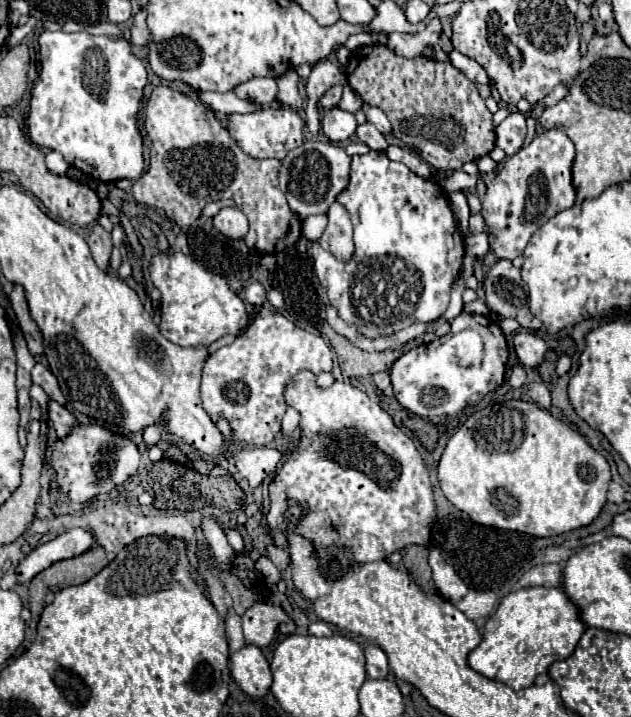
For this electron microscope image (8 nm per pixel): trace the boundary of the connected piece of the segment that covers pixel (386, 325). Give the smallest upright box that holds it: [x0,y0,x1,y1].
[310,150,464,338]

